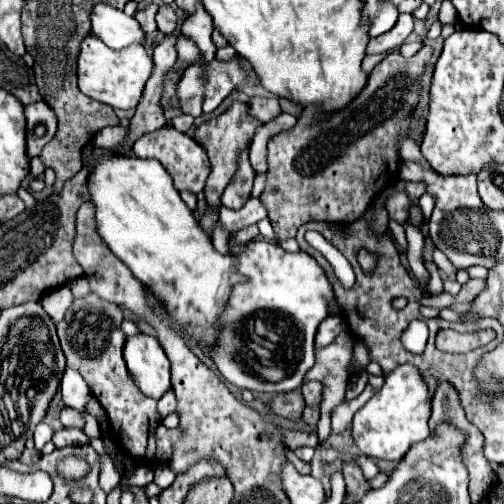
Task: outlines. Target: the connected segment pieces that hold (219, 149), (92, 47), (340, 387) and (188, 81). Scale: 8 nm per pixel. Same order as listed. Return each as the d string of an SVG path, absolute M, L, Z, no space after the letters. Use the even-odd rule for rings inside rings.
M234 103L226 113L218 115L216 119L210 119L206 123L202 123L196 133L194 133L194 139L206 149L208 153L208 159L212 163L212 173L206 181L206 187L204 187L204 193L206 193L206 203L208 207L220 207L220 197L226 189L226 185L232 181L234 173L238 171L238 157L244 149L250 147L254 135L256 135L256 129L264 125L262 121L258 121L254 115L250 115L250 109L246 103Z
M86 35L78 55L78 87L84 95L108 103L114 109L134 109L140 101L144 85L152 73L152 57L138 43L120 51L106 47L96 35Z
M342 331L328 347L316 351L316 363L306 373L306 379L316 379L316 381L320 379L320 383L324 385L324 389L322 389L322 415L320 415L320 421L318 421L318 427L316 427L320 443L326 443L326 439L330 437L330 411L344 401L346 383L348 383L348 377L350 377L346 369L348 369L350 357L352 357L352 347L354 347L354 337L348 331Z
M192 65L184 71L180 83L178 83L178 101L180 109L186 115L200 117L202 115L202 93L204 93L204 77L202 77L202 65Z

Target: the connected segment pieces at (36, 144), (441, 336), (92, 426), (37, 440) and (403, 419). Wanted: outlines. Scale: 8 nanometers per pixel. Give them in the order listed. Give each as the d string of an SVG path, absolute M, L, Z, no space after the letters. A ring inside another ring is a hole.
M44 101L24 107L26 115L26 151L28 157L38 157L44 145L56 133L56 115L44 105Z
M442 329L436 335L436 347L440 351L448 351L448 353L468 353L472 349L484 347L494 337L496 337L496 333L490 331L490 329L488 331L472 333L472 335L462 335L462 333L456 333L452 329Z
M86 415L85 418L86 422L83 427L83 431L88 437L94 437L94 438L99 438L102 436L99 424L97 420L90 415Z
M38 423L38 427L35 427L33 439L35 449L38 452L41 451L44 445L46 445L46 441L52 439L52 429L48 425L44 425L44 423Z
M398 365L384 377L382 389L354 415L352 437L356 447L374 459L400 461L412 445L424 441L430 435L430 395L414 365Z

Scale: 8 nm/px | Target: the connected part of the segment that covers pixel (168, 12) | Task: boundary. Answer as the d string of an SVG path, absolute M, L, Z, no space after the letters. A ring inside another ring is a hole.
M160 5L158 13L156 13L156 23L158 23L158 29L166 35L174 33L176 29L176 13L170 5Z

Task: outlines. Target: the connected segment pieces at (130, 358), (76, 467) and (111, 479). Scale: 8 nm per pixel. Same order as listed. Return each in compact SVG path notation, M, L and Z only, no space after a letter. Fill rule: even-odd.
M132 335L124 345L124 359L136 385L148 397L160 399L170 389L170 363L152 335Z
M64 457L64 461L58 465L58 471L66 481L74 481L87 475L89 465L82 457Z
M100 455L100 487L108 493L120 483L122 475L118 473L114 461L108 455Z

